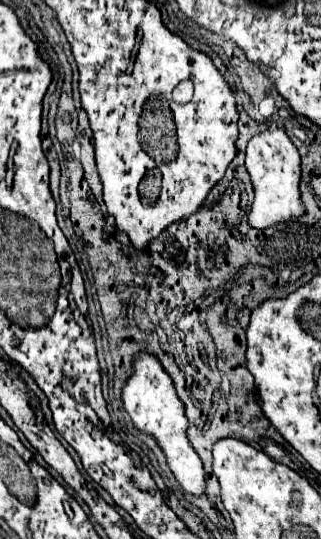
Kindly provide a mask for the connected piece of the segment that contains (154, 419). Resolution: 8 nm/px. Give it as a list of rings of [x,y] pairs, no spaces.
[[[141,346],[141,352],[133,360],[133,374],[127,378],[127,382],[121,390],[121,398],[123,398],[123,406],[125,406],[127,414],[133,420],[133,426],[141,434],[151,436],[157,442],[157,446],[163,450],[167,466],[173,472],[179,486],[183,488],[183,492],[189,496],[195,496],[195,498],[203,496],[205,488],[207,488],[207,482],[205,482],[207,474],[203,470],[203,462],[201,462],[199,454],[195,452],[195,448],[191,446],[189,436],[187,436],[189,420],[185,416],[185,404],[177,396],[173,378],[169,378],[169,374],[161,366],[159,358],[151,352],[147,352],[145,346]]]

